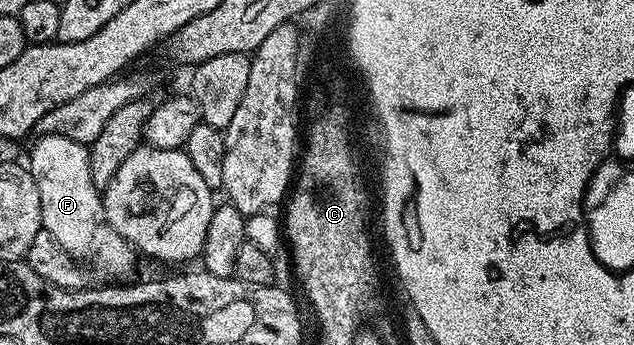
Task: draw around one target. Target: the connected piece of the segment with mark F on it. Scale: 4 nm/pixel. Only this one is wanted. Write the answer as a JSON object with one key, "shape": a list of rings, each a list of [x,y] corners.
{"shape":[[[42,135],[36,141],[38,143],[30,151],[28,148],[27,166],[39,189],[39,201],[42,202],[42,228],[49,231],[51,237],[55,237],[55,241],[59,241],[59,245],[63,245],[63,249],[67,249],[67,253],[71,253],[71,257],[78,263],[88,265],[94,272],[97,270],[105,278],[102,280],[128,280],[130,278],[128,275],[137,267],[139,255],[128,241],[119,237],[115,229],[111,229],[111,225],[105,219],[105,200],[95,181],[91,181],[88,146],[79,141],[71,141],[71,137],[62,135]]]}

